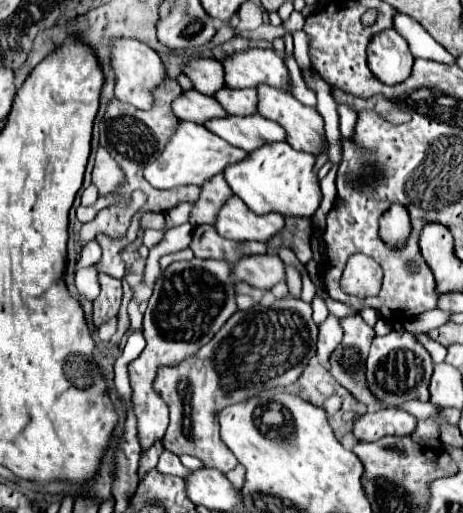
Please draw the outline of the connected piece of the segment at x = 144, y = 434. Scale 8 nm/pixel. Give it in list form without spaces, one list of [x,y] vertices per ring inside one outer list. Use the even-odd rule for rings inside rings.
[[[192,259],[168,265],[156,279],[154,293],[144,313],[146,347],[130,365],[132,407],[138,421],[138,439],[142,451],[160,441],[168,427],[168,405],[152,387],[158,367],[178,365],[206,345],[216,331],[236,313],[236,293],[230,279],[232,265],[214,259]]]

